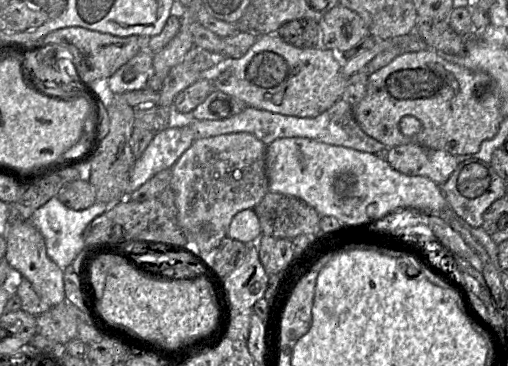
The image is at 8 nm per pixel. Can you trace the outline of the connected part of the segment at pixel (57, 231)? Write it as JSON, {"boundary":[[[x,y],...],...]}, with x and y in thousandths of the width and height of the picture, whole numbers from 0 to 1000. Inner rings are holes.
{"boundary":[[[110,536],[73,571],[61,590],[59,607],[83,639],[96,705],[126,735],[163,689],[167,678],[163,634],[169,617],[191,590],[207,582],[217,563],[189,552],[171,571],[152,577],[126,563]]]}

